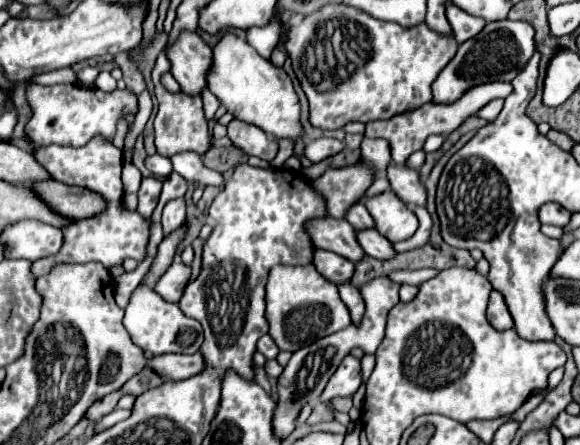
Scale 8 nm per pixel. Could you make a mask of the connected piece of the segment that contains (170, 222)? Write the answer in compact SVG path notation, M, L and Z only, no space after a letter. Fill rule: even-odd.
M178 197L176 201L168 201L168 205L162 211L162 229L164 233L170 233L182 225L186 219L186 199Z

